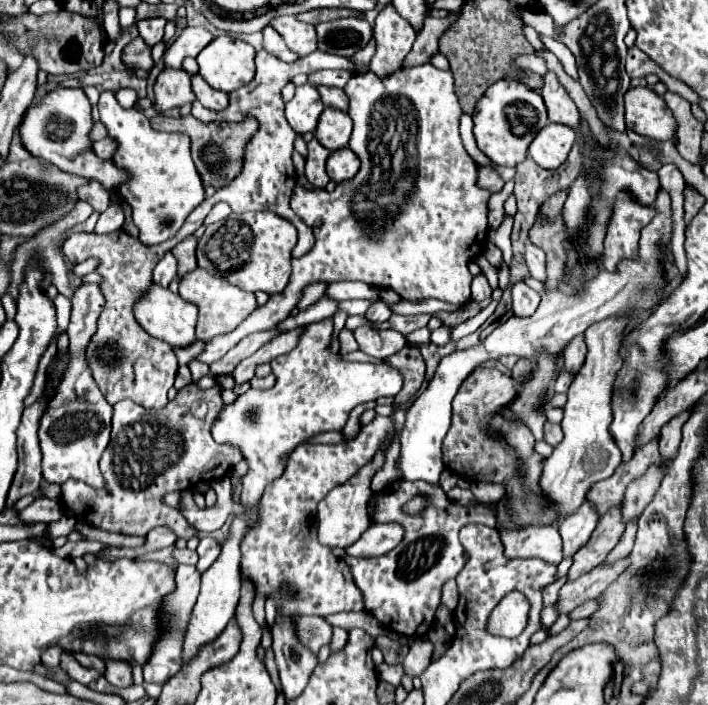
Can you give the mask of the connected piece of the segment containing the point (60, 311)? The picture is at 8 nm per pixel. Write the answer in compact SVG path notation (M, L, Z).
M57 296L53 304L55 304L55 310L57 310L57 336L55 336L55 340L57 340L59 334L63 334L67 330L67 326L69 326L71 304L69 304L69 300L65 296Z

